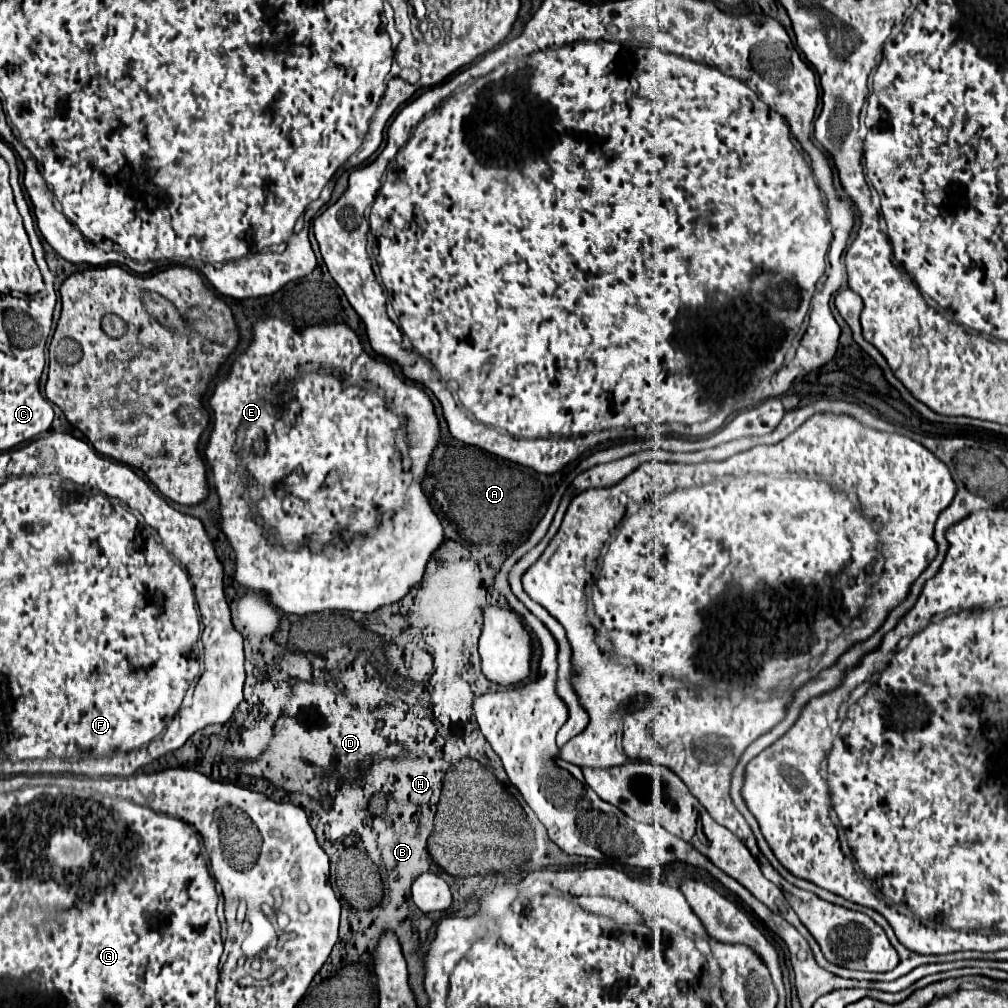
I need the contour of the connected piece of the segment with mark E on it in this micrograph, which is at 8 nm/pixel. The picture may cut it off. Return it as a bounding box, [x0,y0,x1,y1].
[204,316,444,616]

